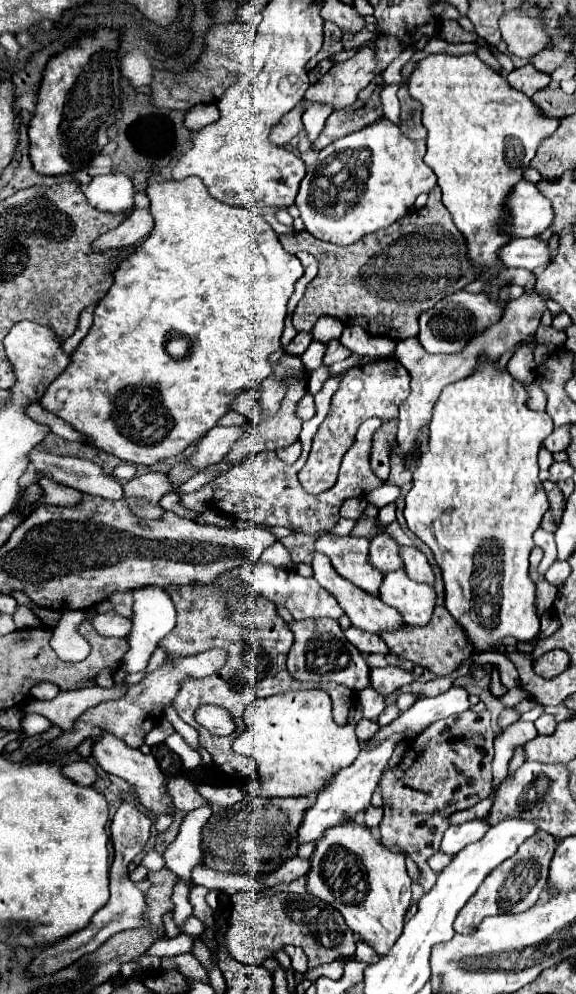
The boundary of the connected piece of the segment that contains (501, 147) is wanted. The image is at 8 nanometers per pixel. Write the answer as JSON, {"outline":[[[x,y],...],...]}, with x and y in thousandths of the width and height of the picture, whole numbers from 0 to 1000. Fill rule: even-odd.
{"outline":[[[741,55],[710,75],[707,90],[710,98],[734,108],[731,124],[741,130],[738,164],[762,180],[759,186],[769,192],[769,206],[807,236],[821,265],[835,273],[852,273],[866,265],[863,253],[884,242],[880,236],[859,232],[859,226],[877,216],[877,198],[929,158],[936,144],[957,138],[970,122],[943,116],[922,98],[887,90],[880,79],[828,55]],[[887,142],[905,144],[901,168],[880,164],[880,146]]]}

